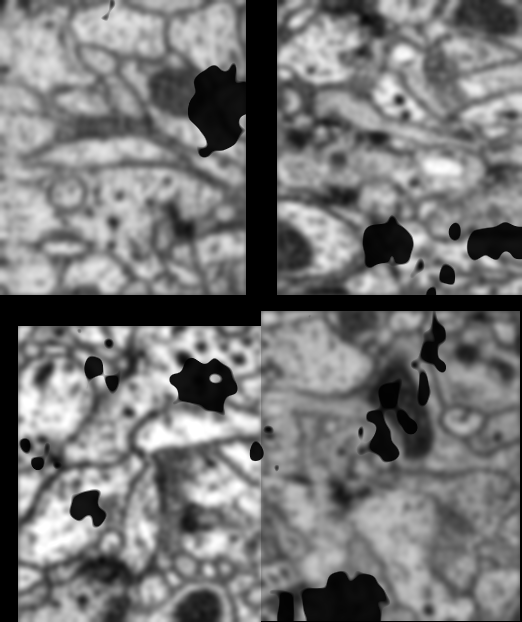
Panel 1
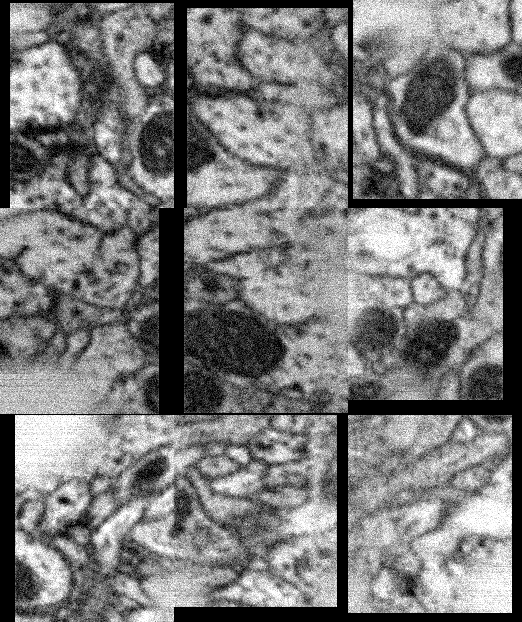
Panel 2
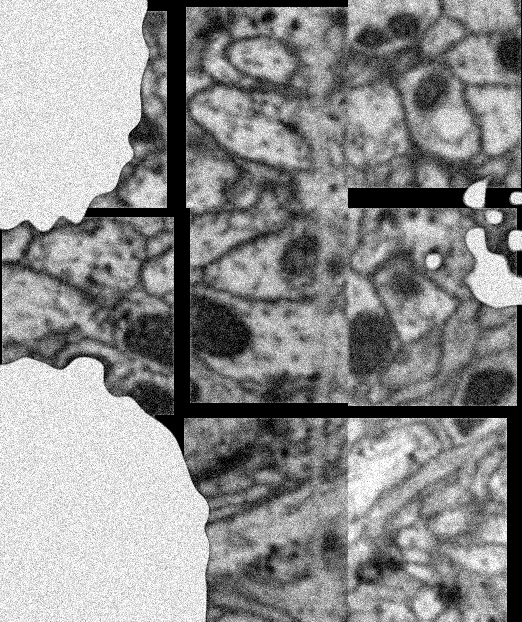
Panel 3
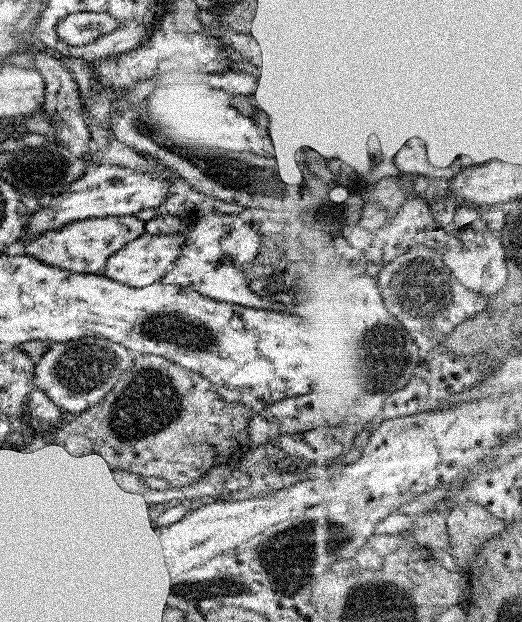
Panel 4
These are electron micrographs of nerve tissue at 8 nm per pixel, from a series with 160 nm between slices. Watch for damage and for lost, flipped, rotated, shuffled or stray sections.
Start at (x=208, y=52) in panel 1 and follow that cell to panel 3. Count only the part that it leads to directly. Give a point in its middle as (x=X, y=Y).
(x=488, y=3)

